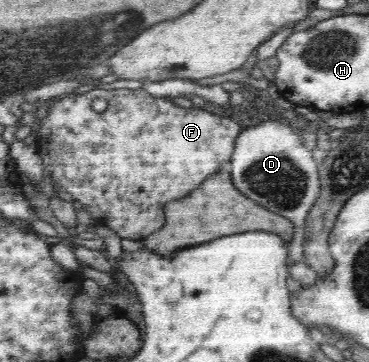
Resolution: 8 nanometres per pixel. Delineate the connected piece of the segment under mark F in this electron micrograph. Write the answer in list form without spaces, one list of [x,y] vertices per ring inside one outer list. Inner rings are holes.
[[[95,88],[88,91],[88,93],[82,93],[82,95],[71,92],[56,98],[58,101],[48,109],[48,116],[41,120],[41,126],[37,133],[39,140],[37,143],[38,151],[40,157],[43,159],[44,169],[46,173],[51,173],[52,179],[55,182],[54,187],[59,187],[67,191],[72,195],[74,200],[80,201],[84,205],[95,221],[94,226],[106,225],[106,227],[113,229],[121,239],[141,239],[160,229],[164,225],[164,211],[160,209],[160,205],[164,205],[170,199],[182,199],[182,197],[186,197],[188,193],[192,193],[194,189],[198,189],[200,183],[206,177],[218,173],[222,169],[222,165],[226,161],[230,161],[232,149],[234,149],[234,139],[239,137],[240,133],[240,125],[232,119],[208,113],[208,111],[203,109],[178,106],[173,103],[171,98],[154,97],[154,95],[149,95],[146,91],[143,91],[142,88],[134,89],[134,91],[130,89],[104,91],[104,89]],[[100,98],[106,99],[108,108],[103,113],[96,113],[96,111],[92,111],[92,102]]]

